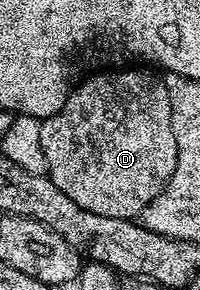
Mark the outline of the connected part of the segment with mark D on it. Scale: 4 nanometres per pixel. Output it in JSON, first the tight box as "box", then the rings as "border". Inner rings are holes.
{"box":[41,68,178,219],"border":[[[108,68],[103,72],[89,73],[87,77],[73,86],[68,94],[66,104],[62,104],[62,108],[58,112],[54,112],[54,116],[41,121],[42,152],[46,156],[46,164],[48,165],[46,177],[55,186],[62,188],[62,192],[66,192],[66,196],[70,196],[70,200],[74,200],[74,204],[78,208],[86,208],[86,212],[94,212],[98,216],[135,219],[161,194],[164,190],[164,185],[167,184],[174,172],[174,164],[178,164],[178,144],[174,140],[168,90],[164,87],[164,83],[159,77],[155,78],[154,75],[147,74],[147,72],[152,73],[144,68]]]}

